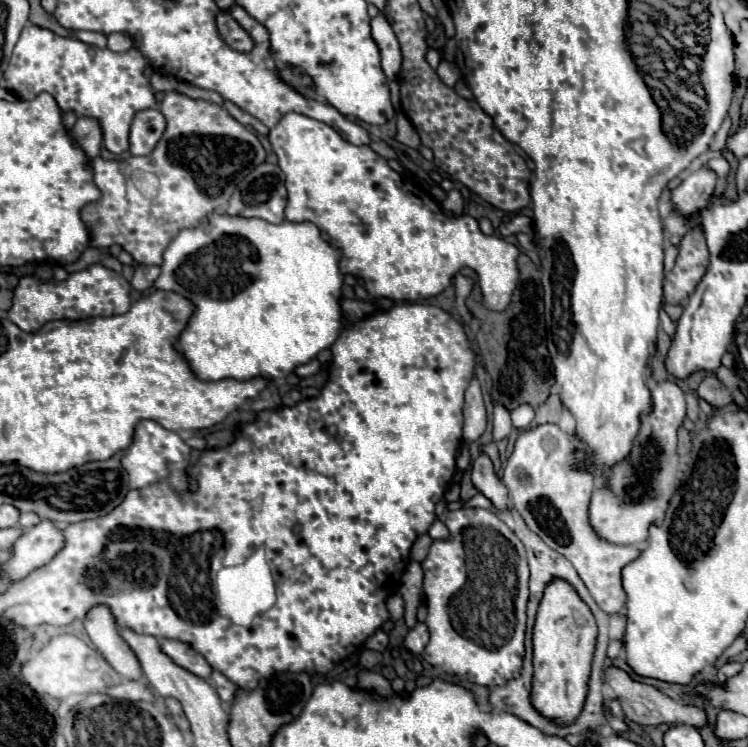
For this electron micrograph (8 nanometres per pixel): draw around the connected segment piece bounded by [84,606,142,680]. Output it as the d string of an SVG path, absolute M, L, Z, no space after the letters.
M94 606L86 620L84 620L86 632L90 640L96 644L96 648L102 652L106 662L126 680L142 678L140 666L136 662L136 656L132 650L128 650L128 644L120 638L118 628L114 624L114 618L106 606Z

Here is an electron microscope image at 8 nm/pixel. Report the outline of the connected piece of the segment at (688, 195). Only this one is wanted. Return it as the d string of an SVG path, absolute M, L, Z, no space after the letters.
M708 166L698 168L696 172L690 172L678 188L672 190L672 204L676 210L684 216L690 216L704 206L708 206L712 192L716 186L716 174Z

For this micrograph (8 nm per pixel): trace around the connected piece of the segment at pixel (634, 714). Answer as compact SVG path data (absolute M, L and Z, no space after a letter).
M608 668L604 672L604 682L610 684L610 688L616 692L616 698L620 700L620 706L626 714L628 720L642 724L642 726L658 726L658 724L688 724L694 728L704 728L708 726L708 714L704 708L696 708L696 706L688 706L688 704L680 704L676 700L672 700L670 696L666 696L664 692L656 690L654 686L648 684L640 684L634 682L624 670L618 668Z

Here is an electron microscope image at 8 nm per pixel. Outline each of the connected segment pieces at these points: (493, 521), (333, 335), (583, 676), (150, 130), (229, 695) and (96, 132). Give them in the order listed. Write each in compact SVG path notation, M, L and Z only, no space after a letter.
M460 508L446 514L450 540L434 540L424 568L424 594L428 602L430 642L422 656L432 666L458 676L466 676L474 684L504 686L522 674L526 600L528 600L528 562L524 544L516 534L486 508Z
M210 214L204 218L204 222L198 228L182 230L166 248L164 252L164 264L160 278L156 280L156 288L160 290L172 290L176 294L182 294L184 298L192 300L196 306L196 314L190 318L184 334L180 334L178 350L188 358L188 364L200 378L204 380L220 380L220 378L236 378L236 380L250 380L254 376L270 376L270 378L286 378L296 366L310 362L316 358L318 352L332 346L332 342L338 338L342 328L342 312L340 312L340 298L342 298L342 272L338 268L340 262L340 248L332 246L330 242L322 240L320 230L312 226L312 222L288 222L282 224L270 224L258 218L228 218L228 216L216 216Z
M552 578L542 594L534 626L532 704L554 722L572 722L580 714L590 678L598 628L594 614L564 578Z
M148 108L138 112L130 128L130 154L134 156L150 154L156 142L160 140L164 128L166 128L166 122L160 110Z
M214 672L214 674L208 678L208 682L210 682L210 684L216 688L216 692L218 692L220 700L222 700L226 706L230 706L230 704L234 702L238 686L236 686L234 682L230 682L228 678L224 678L224 674L220 674L220 672Z
M78 118L78 122L74 124L70 136L84 150L84 154L88 158L96 158L98 156L98 152L102 148L102 134L100 134L100 126L98 126L96 120Z

